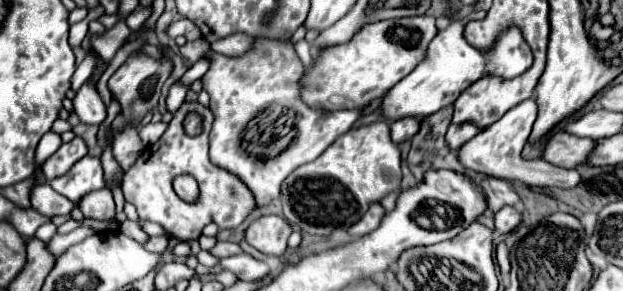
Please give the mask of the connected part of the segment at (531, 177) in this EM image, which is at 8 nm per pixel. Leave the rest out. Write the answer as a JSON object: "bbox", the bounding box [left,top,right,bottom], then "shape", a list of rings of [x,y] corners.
{"bbox":[458,97,582,189],"shape":[[[530,97],[522,103],[518,103],[516,107],[512,107],[510,111],[504,113],[504,117],[500,121],[496,121],[494,125],[486,127],[486,131],[480,131],[476,137],[472,137],[458,153],[460,163],[476,173],[484,173],[484,175],[492,175],[498,179],[510,179],[510,181],[520,181],[526,185],[540,185],[540,187],[562,187],[562,189],[570,189],[576,187],[582,177],[578,173],[578,169],[564,169],[564,167],[554,167],[548,165],[544,161],[526,161],[520,157],[522,147],[532,131],[532,123],[536,121],[538,115],[538,103]]]}

